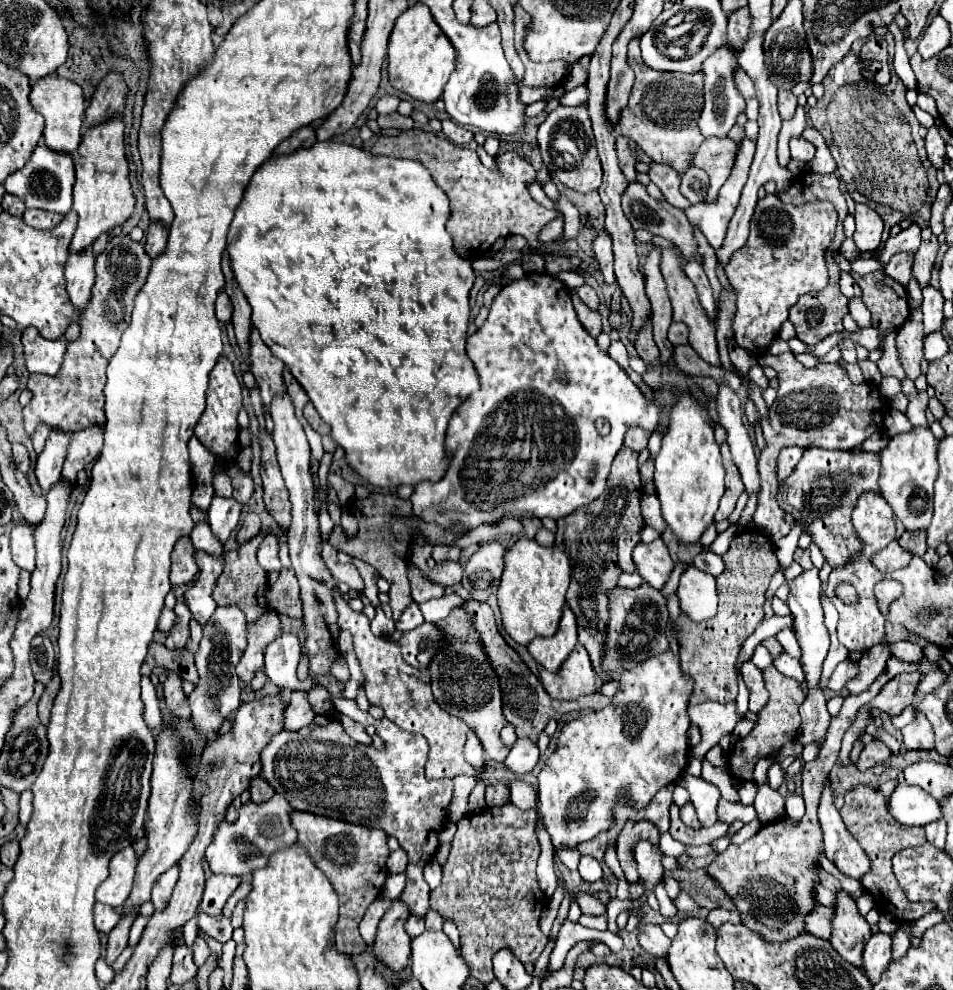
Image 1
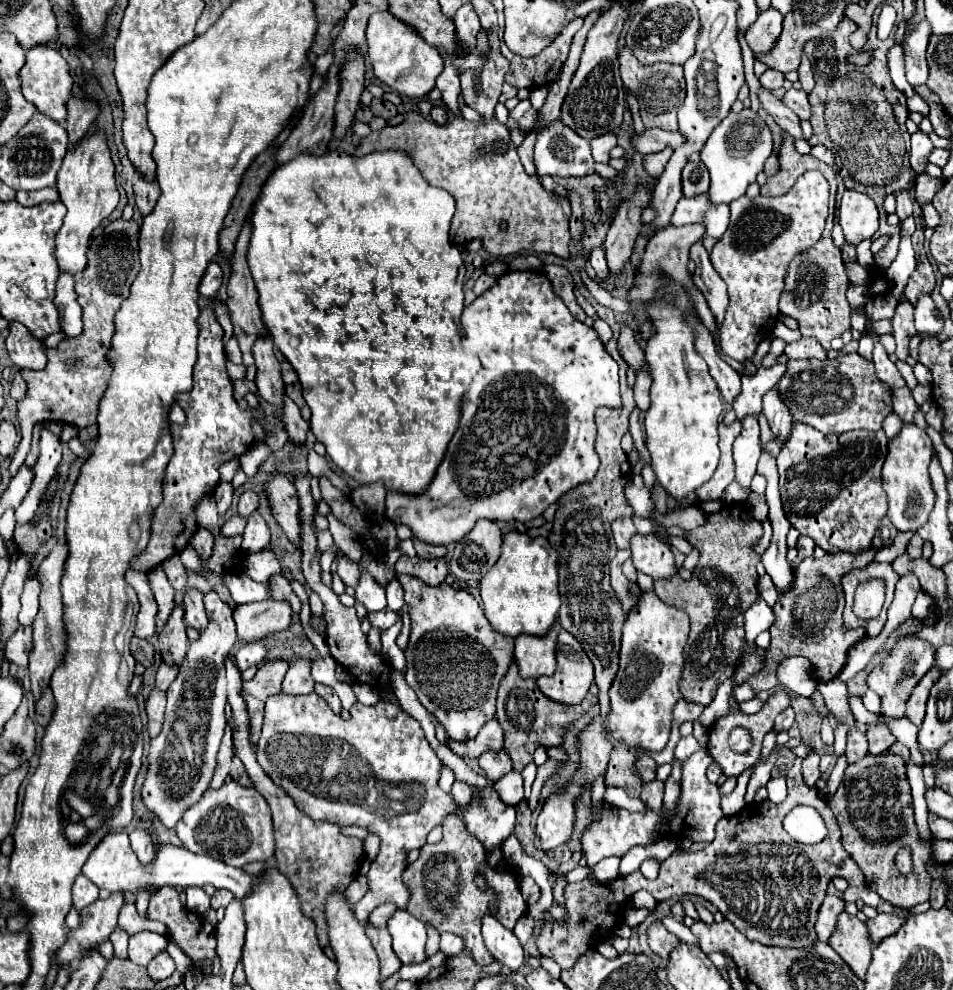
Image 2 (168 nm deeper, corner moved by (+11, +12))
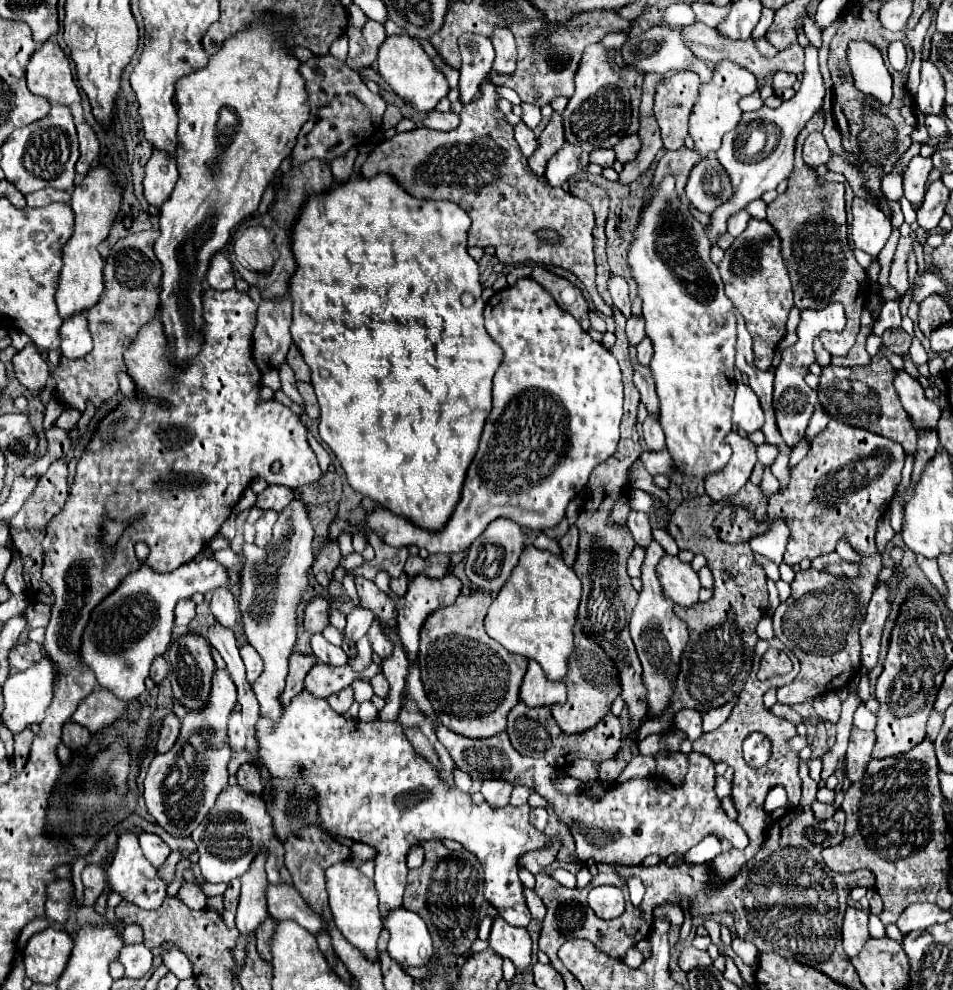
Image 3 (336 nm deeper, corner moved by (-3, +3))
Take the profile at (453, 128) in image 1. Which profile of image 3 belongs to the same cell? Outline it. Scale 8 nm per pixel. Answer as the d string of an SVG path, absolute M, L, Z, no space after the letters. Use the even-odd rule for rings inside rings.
M430 111L424 119L424 127L436 129L436 131L452 131L460 123L460 117L456 113L440 113L440 111Z

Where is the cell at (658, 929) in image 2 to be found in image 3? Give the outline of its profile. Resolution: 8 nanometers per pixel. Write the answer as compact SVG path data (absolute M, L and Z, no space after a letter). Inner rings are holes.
M686 947L680 957L678 957L678 965L682 971L690 971L694 967L700 967L700 965L712 965L712 959L708 957L706 951L698 951L696 947Z

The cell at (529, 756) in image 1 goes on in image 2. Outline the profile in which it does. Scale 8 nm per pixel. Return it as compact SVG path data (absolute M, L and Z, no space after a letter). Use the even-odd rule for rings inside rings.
M484 752L484 756L480 756L478 760L478 766L484 778L494 784L512 770L512 760L508 760L506 752Z

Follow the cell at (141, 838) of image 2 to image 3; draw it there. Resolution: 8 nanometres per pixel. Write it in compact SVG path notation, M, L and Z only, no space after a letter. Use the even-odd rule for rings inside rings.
M142 833L140 835L140 847L144 851L144 857L154 865L162 867L170 855L170 847L156 835L156 833Z

